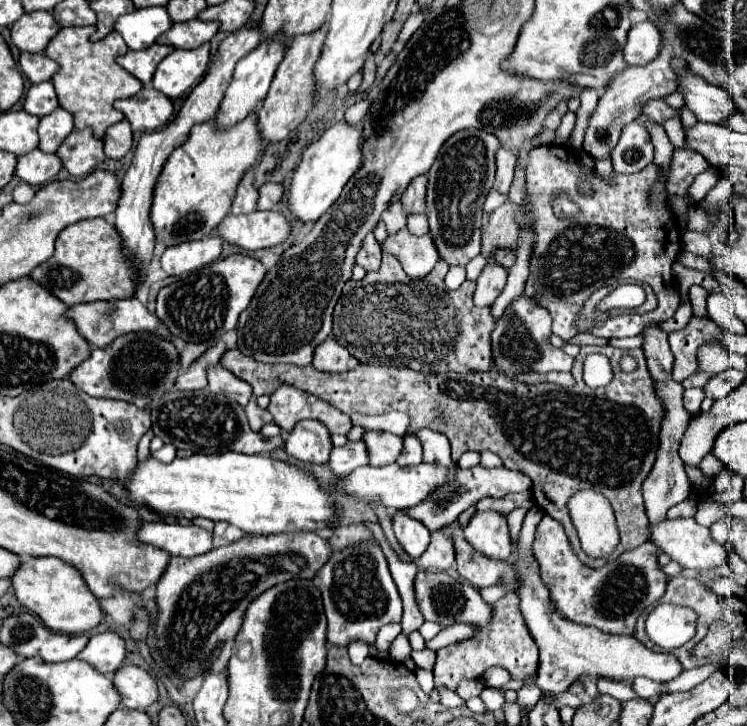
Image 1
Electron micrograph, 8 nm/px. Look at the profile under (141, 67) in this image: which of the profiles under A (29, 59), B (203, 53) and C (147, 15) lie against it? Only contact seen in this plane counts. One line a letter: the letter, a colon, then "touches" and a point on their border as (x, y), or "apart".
A: apart
B: touches (159, 62)
C: touches (142, 49)

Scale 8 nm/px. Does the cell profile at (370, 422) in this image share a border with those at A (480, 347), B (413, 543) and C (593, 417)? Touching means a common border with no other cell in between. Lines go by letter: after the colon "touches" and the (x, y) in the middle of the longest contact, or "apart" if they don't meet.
A: apart
B: apart
C: touches (385, 414)

